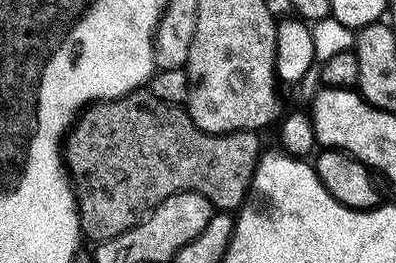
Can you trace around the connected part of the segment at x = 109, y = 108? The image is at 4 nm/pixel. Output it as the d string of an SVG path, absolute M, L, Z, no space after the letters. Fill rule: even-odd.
M148 88L138 89L124 98L115 98L113 102L98 102L87 107L66 138L66 166L74 183L81 231L87 237L89 234L96 244L117 238L146 221L158 204L166 204L170 196L182 192L209 196L212 189L216 189L224 202L232 202L235 198L237 203L247 202L262 157L260 138L259 133L248 132L243 136L210 140L210 135L194 124L185 107L158 100Z

